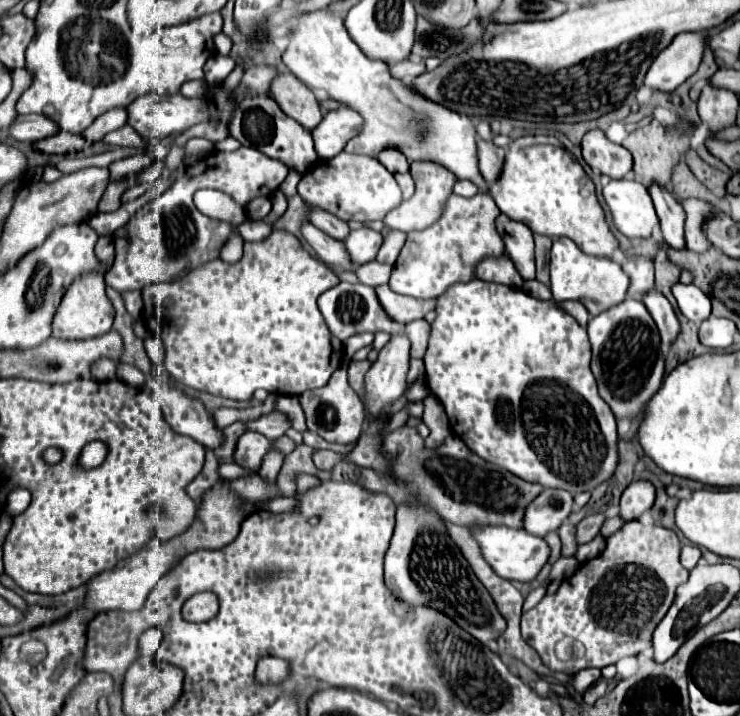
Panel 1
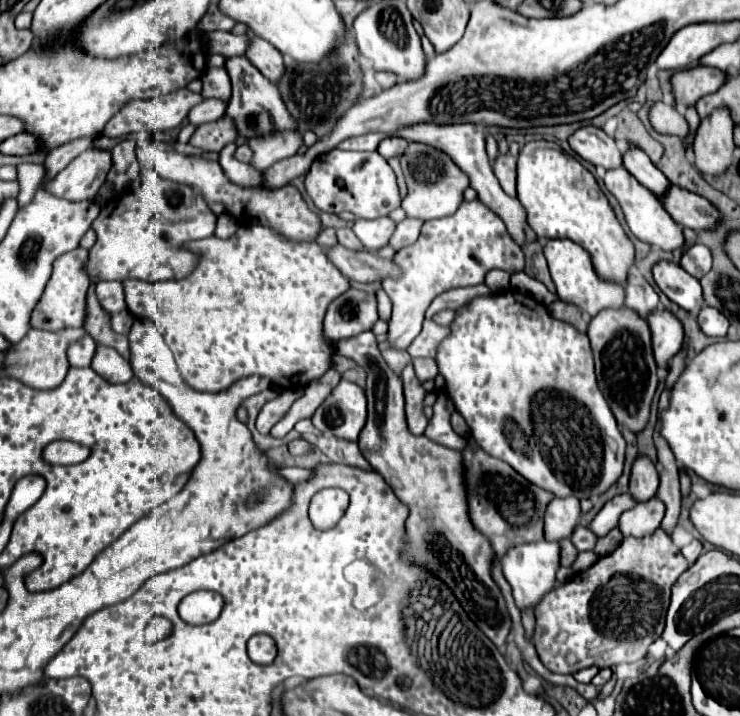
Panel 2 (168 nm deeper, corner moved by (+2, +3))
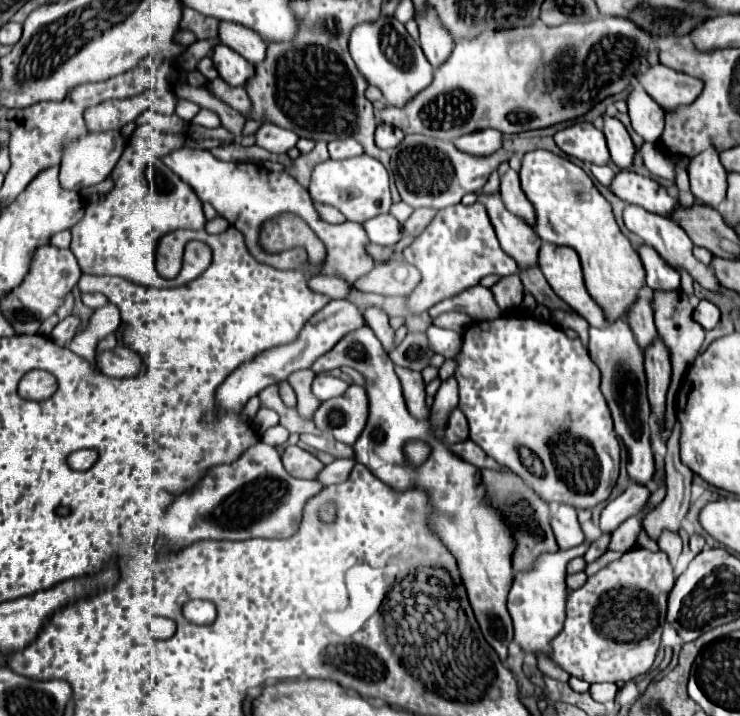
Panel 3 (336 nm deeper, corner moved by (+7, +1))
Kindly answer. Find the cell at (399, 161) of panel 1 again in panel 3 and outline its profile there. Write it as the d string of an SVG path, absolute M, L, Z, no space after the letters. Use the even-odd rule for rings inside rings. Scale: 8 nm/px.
M378 125L376 129L376 145L380 149L394 149L400 145L402 139L404 139L404 133L400 129L384 127L384 125Z

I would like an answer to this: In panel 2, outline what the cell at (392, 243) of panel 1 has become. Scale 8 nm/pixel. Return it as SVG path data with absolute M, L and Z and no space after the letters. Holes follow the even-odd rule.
M403 219L399 225L397 225L397 229L395 229L395 233L393 233L393 237L391 237L391 241L389 241L389 245L393 247L393 249L403 249L403 247L407 247L407 245L411 245L413 241L417 241L417 237L419 237L419 233L421 233L421 221L417 221L417 219Z

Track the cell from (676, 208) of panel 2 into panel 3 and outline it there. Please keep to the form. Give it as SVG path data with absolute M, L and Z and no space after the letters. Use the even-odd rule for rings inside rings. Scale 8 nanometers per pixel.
M620 171L616 175L616 183L610 187L622 201L640 205L650 213L670 217L678 207L680 201L672 195L668 195L666 187L662 187L658 181L632 173L632 171Z

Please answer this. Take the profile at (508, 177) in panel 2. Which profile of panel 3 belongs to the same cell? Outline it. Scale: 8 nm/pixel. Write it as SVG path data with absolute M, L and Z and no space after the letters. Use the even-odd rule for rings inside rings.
M508 169L502 175L500 195L502 195L502 201L508 207L508 211L512 211L514 215L520 215L522 219L528 219L528 223L532 223L532 219L534 219L532 205L528 203L528 199L524 199L524 193L520 191L520 179L514 169Z

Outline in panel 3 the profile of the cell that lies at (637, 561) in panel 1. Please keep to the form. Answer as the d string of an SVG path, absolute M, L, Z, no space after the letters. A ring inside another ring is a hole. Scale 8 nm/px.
M634 547L620 559L590 575L580 589L566 597L564 629L550 641L550 659L566 673L588 683L630 681L644 675L656 657L662 625L666 621L666 597L676 577L664 551Z

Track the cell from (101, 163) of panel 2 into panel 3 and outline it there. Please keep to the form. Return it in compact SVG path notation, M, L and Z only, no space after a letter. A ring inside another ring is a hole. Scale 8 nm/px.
M120 131L88 133L84 139L68 145L64 155L62 155L62 163L60 163L60 185L62 185L62 189L78 193L84 187L92 187L92 185L102 183L112 173L124 147L126 147L126 141L120 135Z

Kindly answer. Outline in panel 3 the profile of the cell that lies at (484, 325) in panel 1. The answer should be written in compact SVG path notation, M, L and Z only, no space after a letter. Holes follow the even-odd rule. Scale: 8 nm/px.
M512 309L498 319L470 325L454 361L454 379L460 391L458 407L468 419L470 439L480 445L486 455L512 469L548 503L592 509L608 499L614 485L610 477L620 463L620 445L612 427L610 409L600 393L600 371L580 339L568 339L566 333L552 323Z

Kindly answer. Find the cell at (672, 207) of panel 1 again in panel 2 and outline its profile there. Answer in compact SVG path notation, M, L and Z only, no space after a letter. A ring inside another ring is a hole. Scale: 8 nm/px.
M629 145L627 151L623 153L623 167L657 197L663 195L669 187L667 177L649 161L647 153L643 149L637 149L635 145Z

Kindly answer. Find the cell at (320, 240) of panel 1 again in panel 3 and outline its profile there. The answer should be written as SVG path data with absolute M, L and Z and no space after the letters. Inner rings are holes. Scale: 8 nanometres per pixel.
M392 257L390 261L376 263L370 273L354 283L354 287L358 291L404 297L416 287L416 283L420 283L420 273L416 271L416 267L406 263L402 257Z

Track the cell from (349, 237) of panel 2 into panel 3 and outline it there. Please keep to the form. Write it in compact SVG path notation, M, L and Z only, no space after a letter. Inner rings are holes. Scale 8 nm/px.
M370 243L366 247L368 255L374 259L374 261L384 261L384 259L390 259L392 257L392 247L382 247L382 245L374 245Z

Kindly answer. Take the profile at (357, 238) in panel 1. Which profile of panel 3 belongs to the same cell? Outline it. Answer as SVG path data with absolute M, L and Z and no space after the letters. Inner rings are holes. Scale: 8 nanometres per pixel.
M378 215L374 219L368 219L362 223L368 239L376 245L394 245L400 241L402 231L400 231L400 223L392 217L392 215Z

